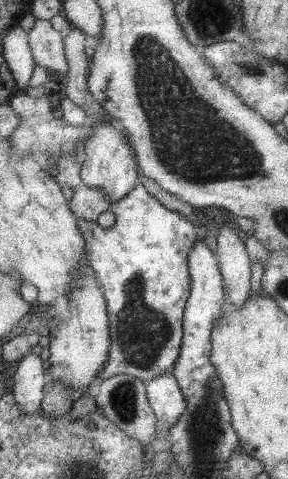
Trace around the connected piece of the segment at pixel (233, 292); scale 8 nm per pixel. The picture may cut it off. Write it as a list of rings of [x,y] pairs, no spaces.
[[[227,221],[222,227],[217,227],[216,246],[225,300],[228,306],[239,309],[250,294],[251,260],[247,257],[244,244],[237,237],[235,226]]]

